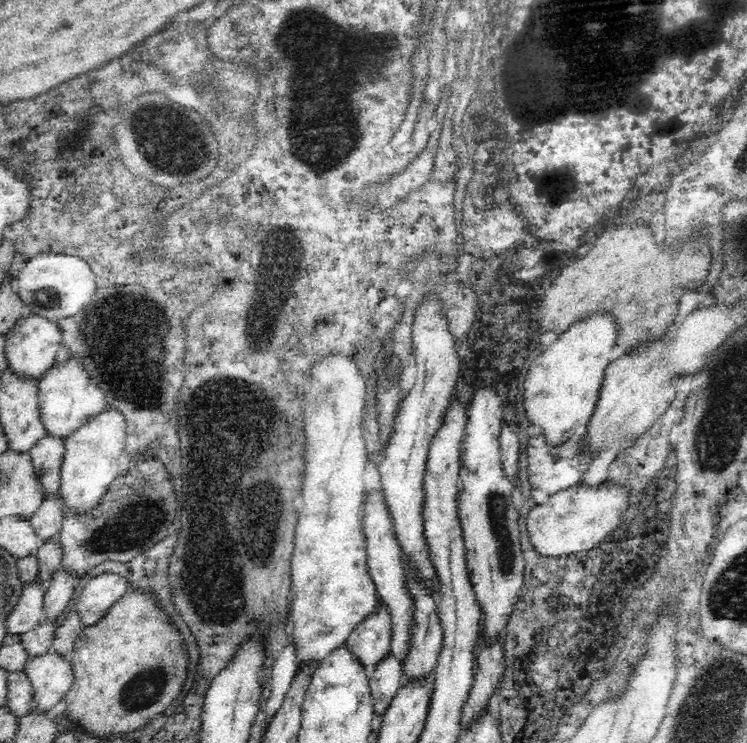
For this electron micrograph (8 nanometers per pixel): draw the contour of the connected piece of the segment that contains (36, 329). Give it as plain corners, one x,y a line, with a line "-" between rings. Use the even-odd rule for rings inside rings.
37,314
20,318
5,335
5,354
8,369
18,377
30,377
40,381
56,364
56,354
62,342
61,329
57,323

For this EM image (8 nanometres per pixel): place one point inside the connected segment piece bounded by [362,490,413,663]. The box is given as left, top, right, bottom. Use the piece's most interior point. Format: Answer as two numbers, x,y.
384,561

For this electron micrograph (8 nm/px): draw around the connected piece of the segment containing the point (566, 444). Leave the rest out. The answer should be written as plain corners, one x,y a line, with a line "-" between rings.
544,434
536,438
530,438
526,452
528,457
528,480
531,487
543,490
550,495
558,490
576,485
579,481
578,478
582,476
582,472
586,472
590,462
596,458
596,456
584,454
584,450
580,446
580,438
564,441
562,444
550,445
546,444

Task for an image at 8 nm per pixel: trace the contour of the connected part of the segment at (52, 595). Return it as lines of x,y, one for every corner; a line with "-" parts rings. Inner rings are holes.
64,568
58,569
50,578
43,600
43,620
56,620
66,607
73,602
72,594
77,584
75,572

